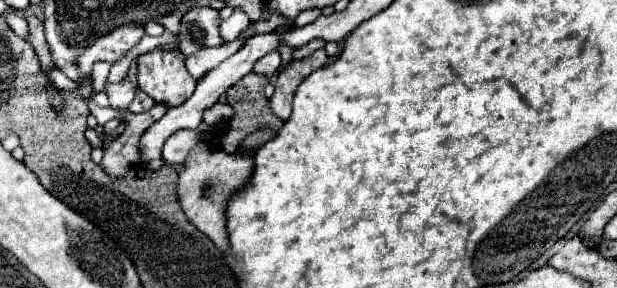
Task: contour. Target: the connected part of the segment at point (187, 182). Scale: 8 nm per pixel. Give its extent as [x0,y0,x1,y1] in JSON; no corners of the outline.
[177,142,253,250]

